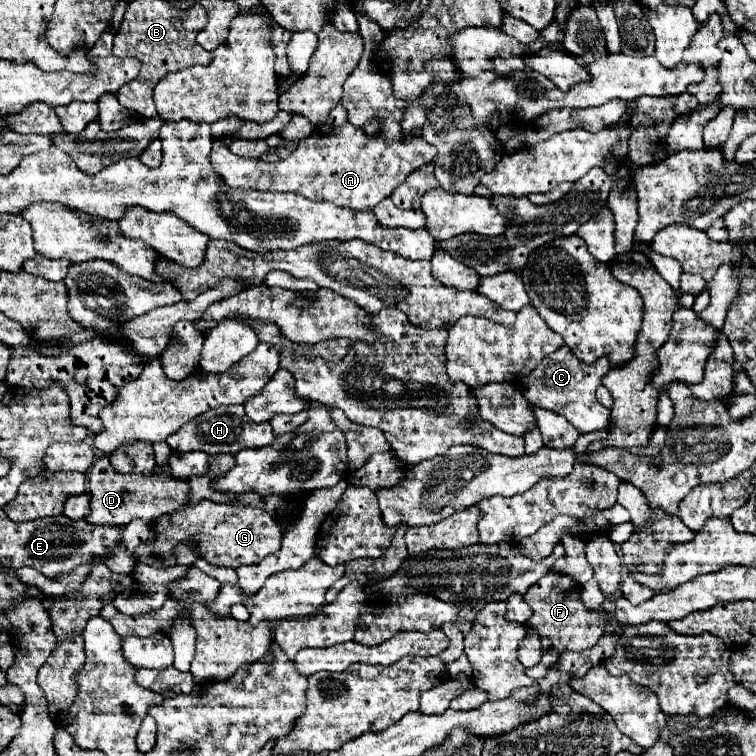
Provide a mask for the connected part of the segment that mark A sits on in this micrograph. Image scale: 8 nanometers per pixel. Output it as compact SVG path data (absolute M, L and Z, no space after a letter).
M345 123L339 127L317 127L309 137L297 143L287 159L279 163L235 157L223 141L213 141L211 165L223 177L223 181L235 189L257 189L273 193L291 191L301 193L311 201L329 201L339 207L367 211L389 197L391 191L403 183L409 173L431 163L435 155L437 149L423 137L415 137L415 141L389 143L381 137L371 138L363 129Z

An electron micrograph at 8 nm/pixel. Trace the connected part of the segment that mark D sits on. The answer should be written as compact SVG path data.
M99 457L91 471L89 471L89 493L91 493L91 515L87 517L89 523L93 525L127 525L133 519L145 519L145 521L155 521L163 513L175 511L181 505L189 501L189 483L183 479L175 479L163 471L153 471L153 473L119 473L111 467L109 457Z

